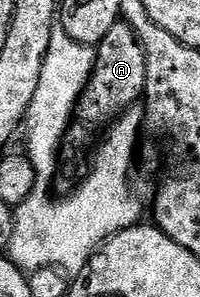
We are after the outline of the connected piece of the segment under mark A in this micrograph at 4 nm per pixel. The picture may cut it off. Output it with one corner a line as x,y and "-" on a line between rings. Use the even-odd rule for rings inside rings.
125,21
114,23
112,29
108,29
108,33
104,33
104,37
96,44
94,68
76,106
77,121
71,122
70,129
60,144
62,164
60,174
56,179
57,190
58,187
62,190
59,192
73,191
83,174
82,150
85,149
86,142
90,139
90,131
86,127
103,126
102,128
105,128
113,123
122,112
131,110
137,104
134,102
137,99
139,102
145,96
147,77
148,61
142,43
138,40
138,32
132,30
-
78,120
83,124
78,123

